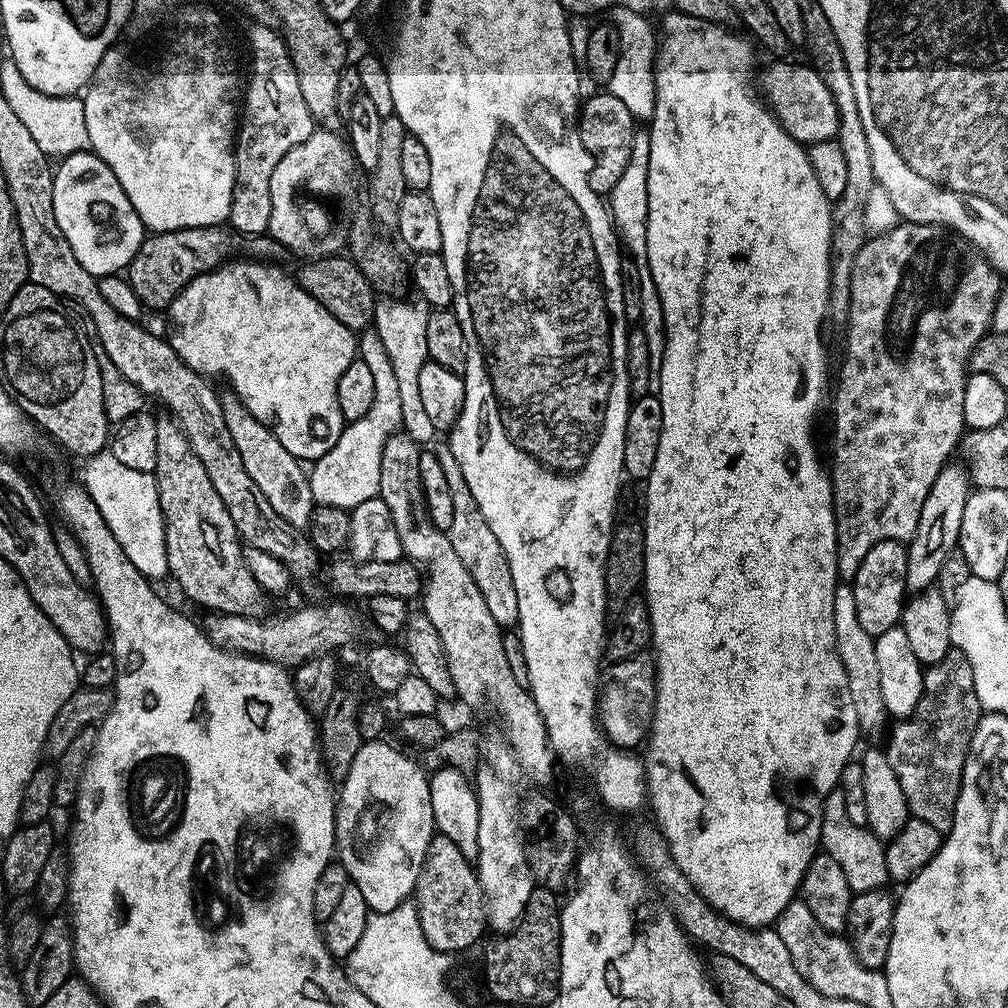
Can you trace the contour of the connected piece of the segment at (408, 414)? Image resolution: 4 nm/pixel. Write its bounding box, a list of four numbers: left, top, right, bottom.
[372,297,437,446]

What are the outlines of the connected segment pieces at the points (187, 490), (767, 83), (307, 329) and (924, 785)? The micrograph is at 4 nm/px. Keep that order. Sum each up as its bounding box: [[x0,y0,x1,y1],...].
[[155,415,266,617],[758,63,838,145],[166,258,358,462],[886,650,981,834]]

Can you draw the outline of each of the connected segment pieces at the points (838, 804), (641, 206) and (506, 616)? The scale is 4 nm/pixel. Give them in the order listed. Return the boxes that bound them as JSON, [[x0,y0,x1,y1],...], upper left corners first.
[[820,791,889,893],[608,129,665,395],[434,442,518,628]]

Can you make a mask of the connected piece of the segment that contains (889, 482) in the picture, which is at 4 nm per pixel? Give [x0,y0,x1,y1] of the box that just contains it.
[830,222,1002,582]

